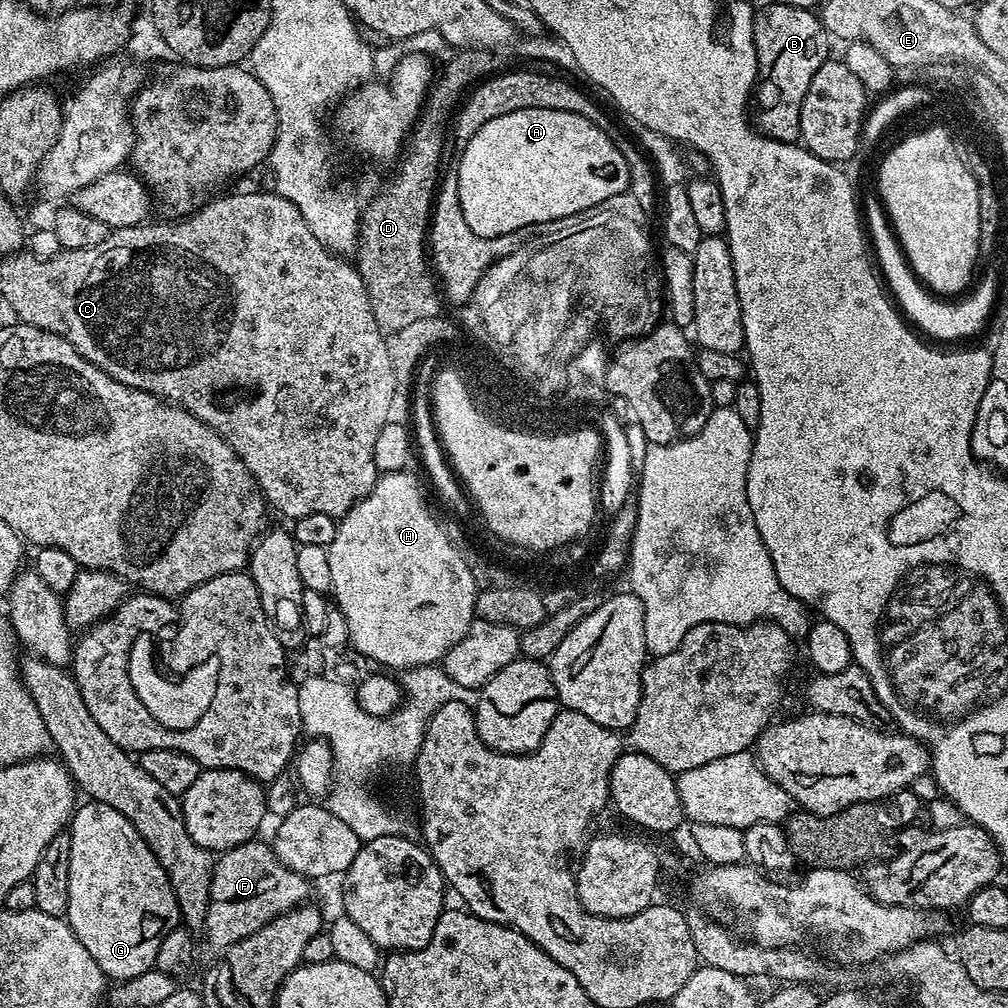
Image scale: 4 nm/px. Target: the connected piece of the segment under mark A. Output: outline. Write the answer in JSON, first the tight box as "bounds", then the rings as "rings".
{"bounds":[455,110,629,238],"rings":[[[514,110],[514,114],[505,112],[498,118],[490,118],[481,128],[475,129],[472,135],[467,137],[464,153],[460,156],[460,165],[455,165],[458,174],[458,198],[462,202],[462,218],[466,218],[466,226],[474,230],[474,234],[484,235],[486,238],[494,238],[496,235],[510,234],[520,227],[530,226],[531,223],[550,222],[552,219],[566,218],[578,214],[590,207],[596,207],[606,198],[616,197],[618,194],[629,191],[628,187],[628,163],[626,158],[618,150],[618,146],[612,141],[611,135],[603,132],[598,125],[585,113],[567,112],[566,110]]]}

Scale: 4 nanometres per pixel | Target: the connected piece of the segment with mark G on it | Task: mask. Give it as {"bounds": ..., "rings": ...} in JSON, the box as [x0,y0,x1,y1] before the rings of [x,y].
{"bounds":[66,800,181,981],"rings":[[[97,800],[81,803],[73,812],[67,831],[70,834],[70,902],[66,919],[78,942],[86,946],[90,958],[98,962],[109,981],[132,980],[138,974],[153,971],[162,938],[181,923],[180,907],[166,870],[132,823],[109,804]]]}

